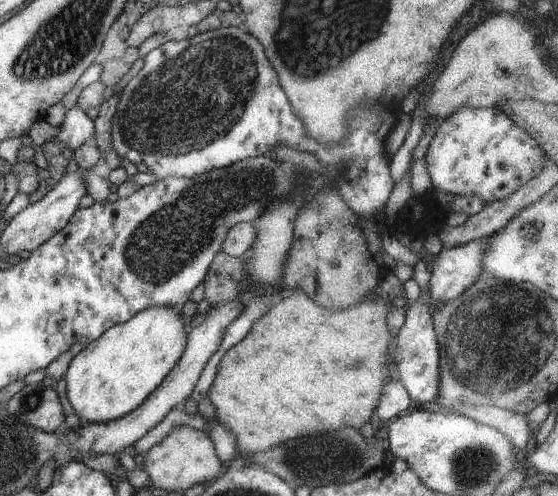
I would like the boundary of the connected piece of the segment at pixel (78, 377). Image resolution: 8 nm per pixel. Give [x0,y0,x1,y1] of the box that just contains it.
[66,306,191,424]

